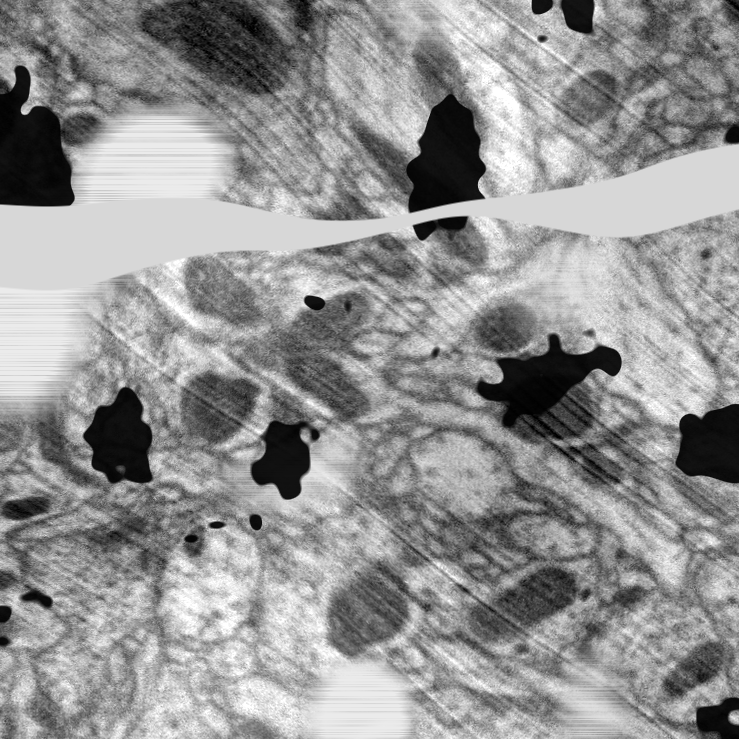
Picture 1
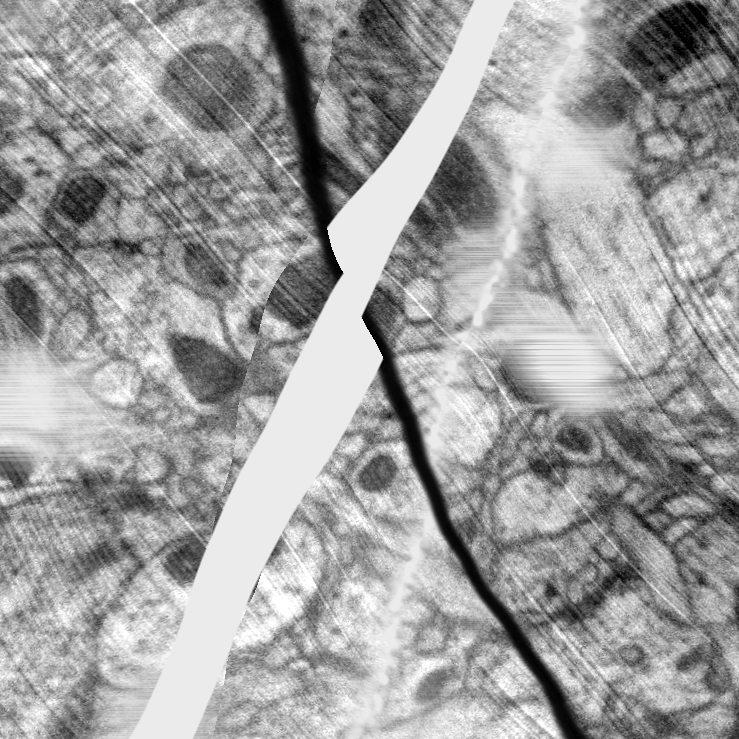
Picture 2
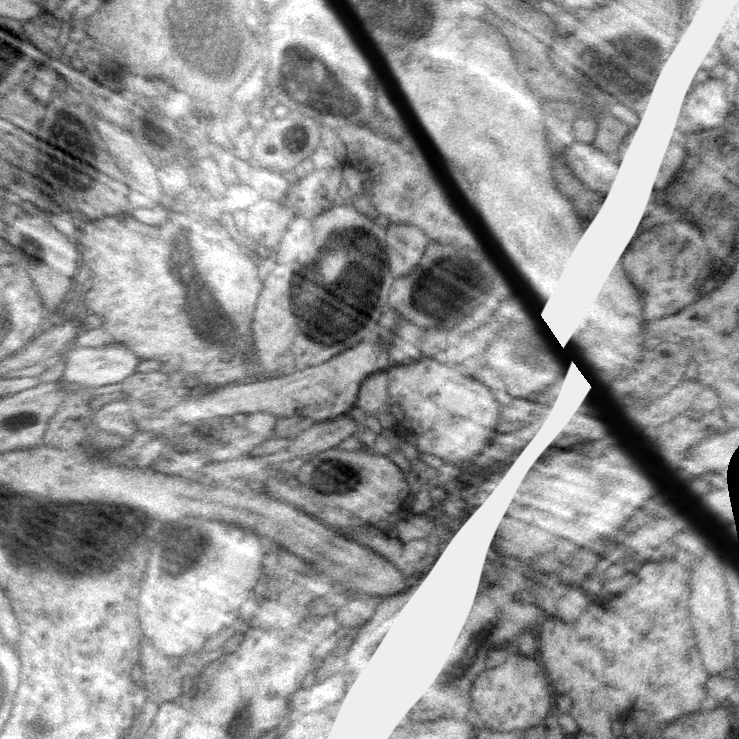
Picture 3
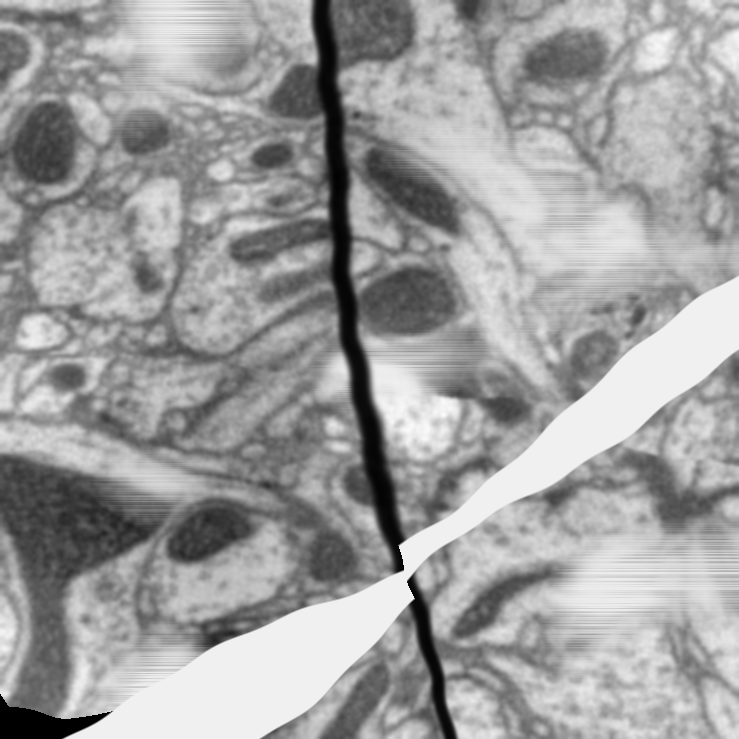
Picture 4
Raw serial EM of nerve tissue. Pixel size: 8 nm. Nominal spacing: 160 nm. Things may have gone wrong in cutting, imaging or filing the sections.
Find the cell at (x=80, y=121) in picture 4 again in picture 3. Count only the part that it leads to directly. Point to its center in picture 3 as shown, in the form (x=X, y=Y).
(x=139, y=168)

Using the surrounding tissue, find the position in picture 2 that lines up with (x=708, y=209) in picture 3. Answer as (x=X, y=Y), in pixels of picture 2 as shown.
(x=731, y=164)

